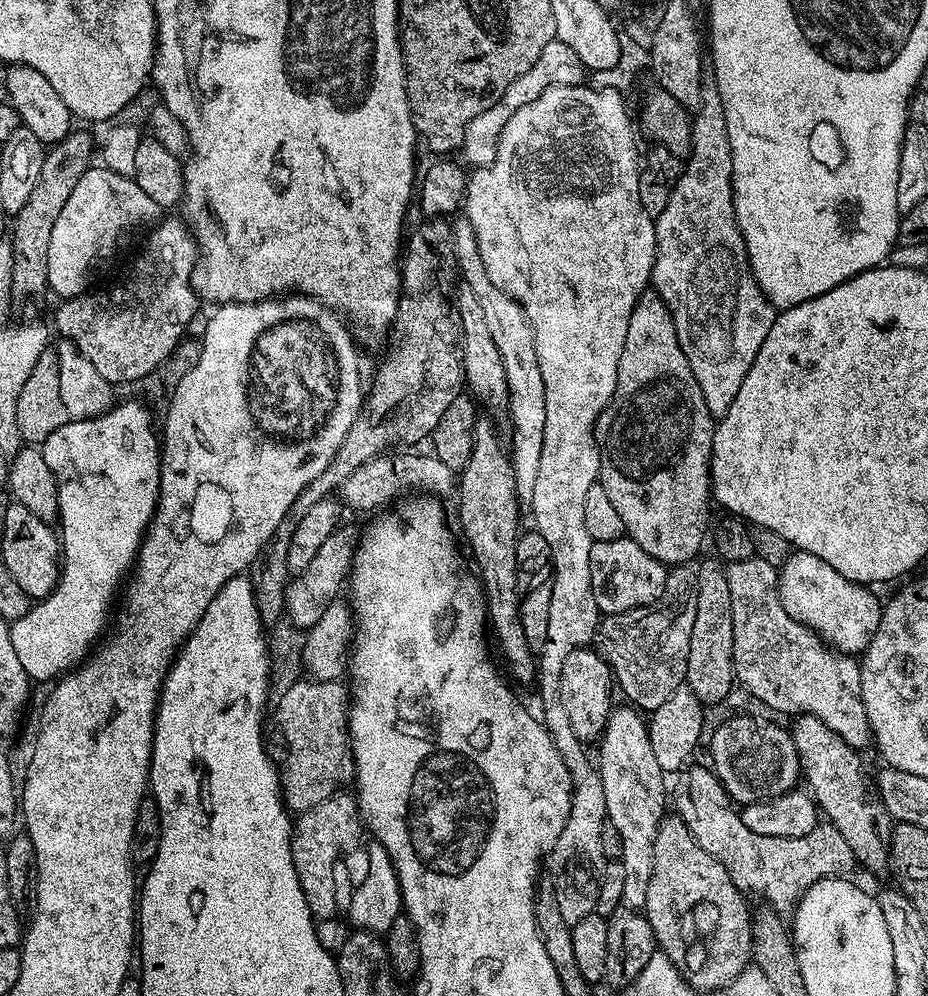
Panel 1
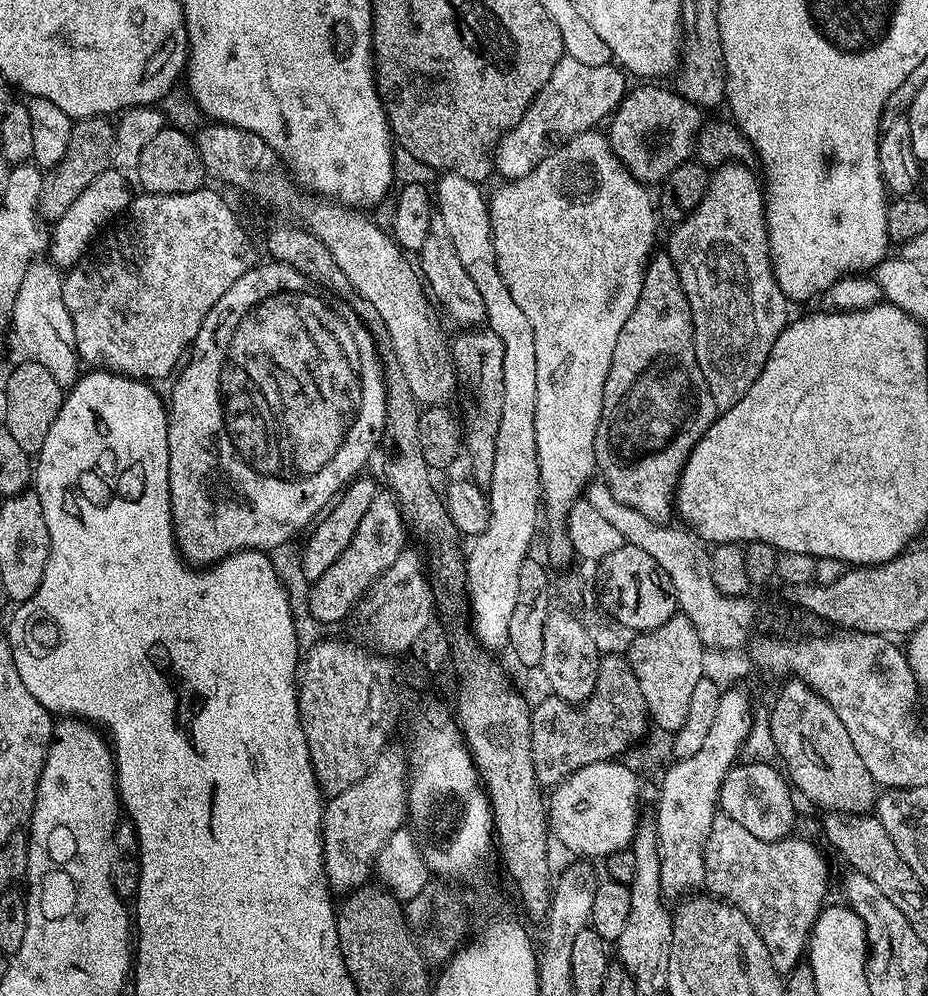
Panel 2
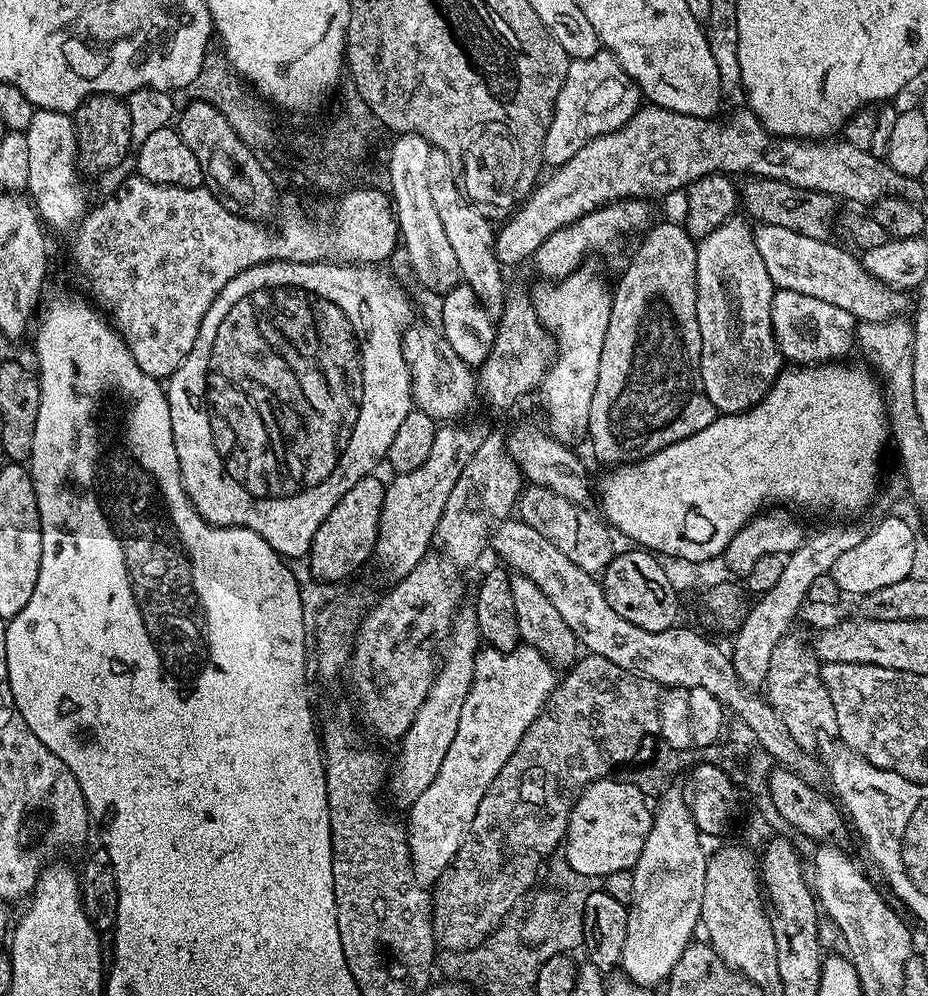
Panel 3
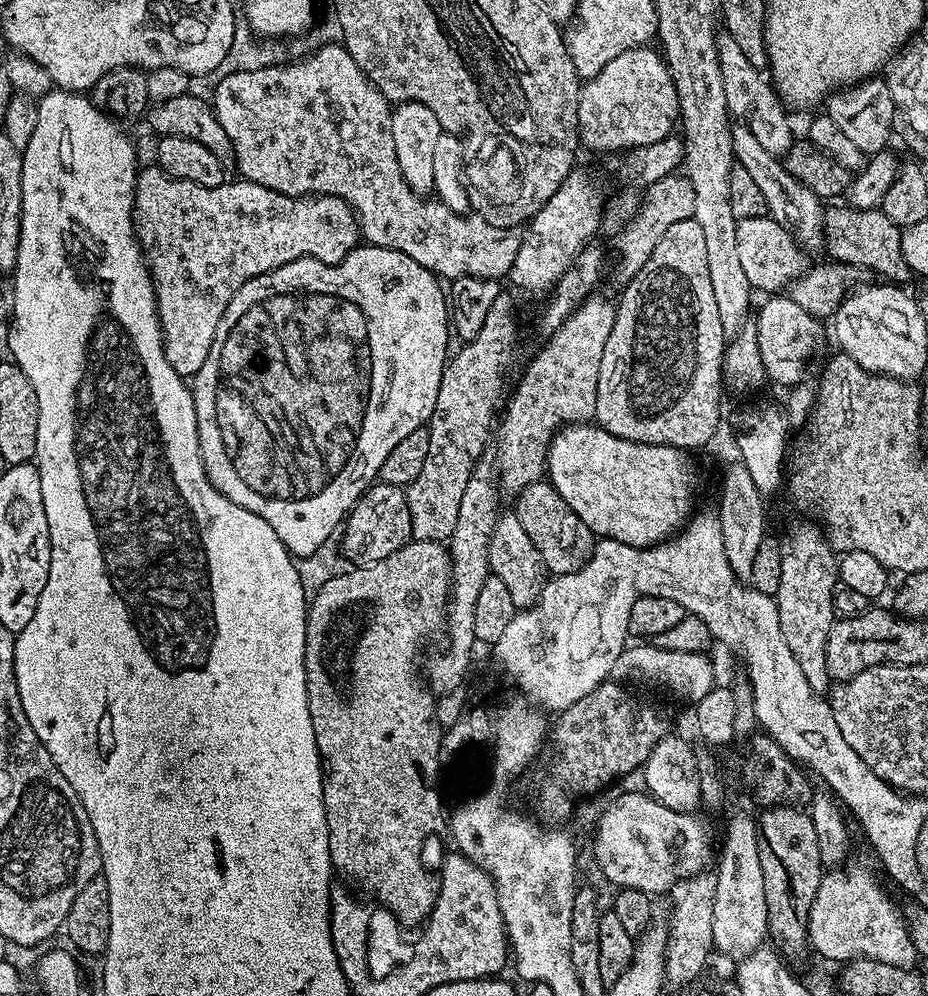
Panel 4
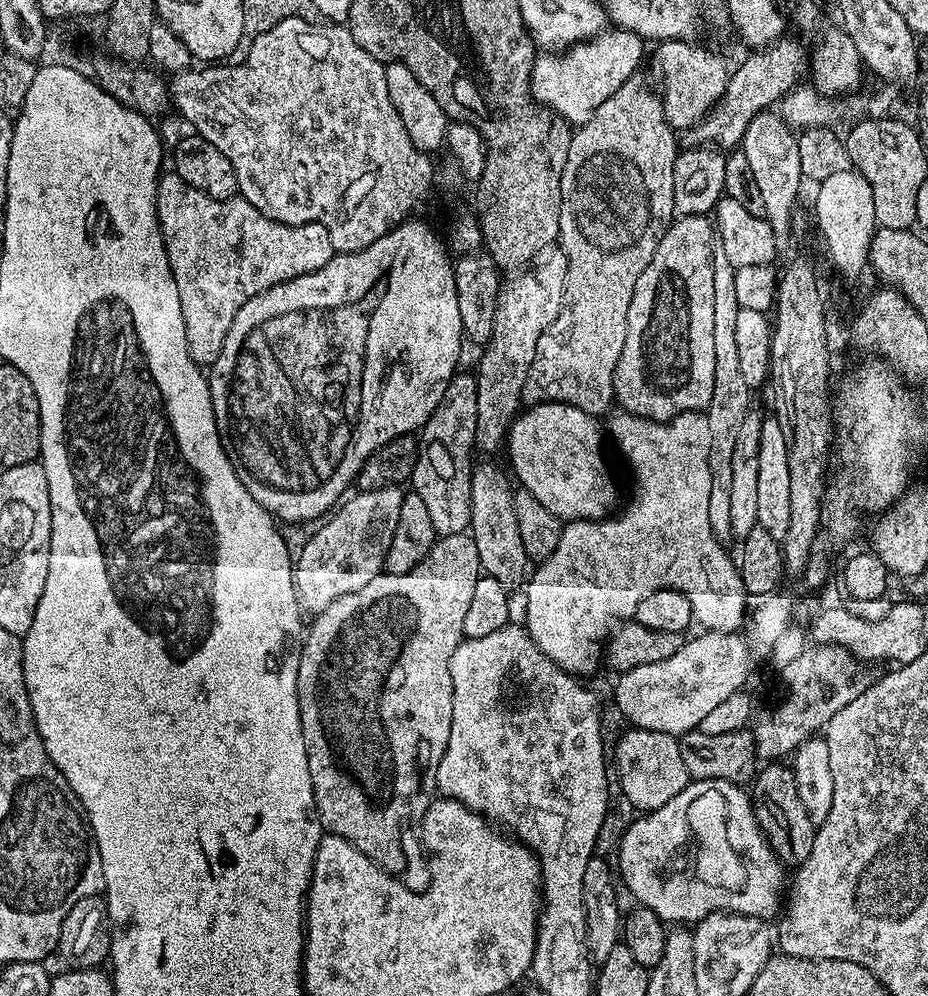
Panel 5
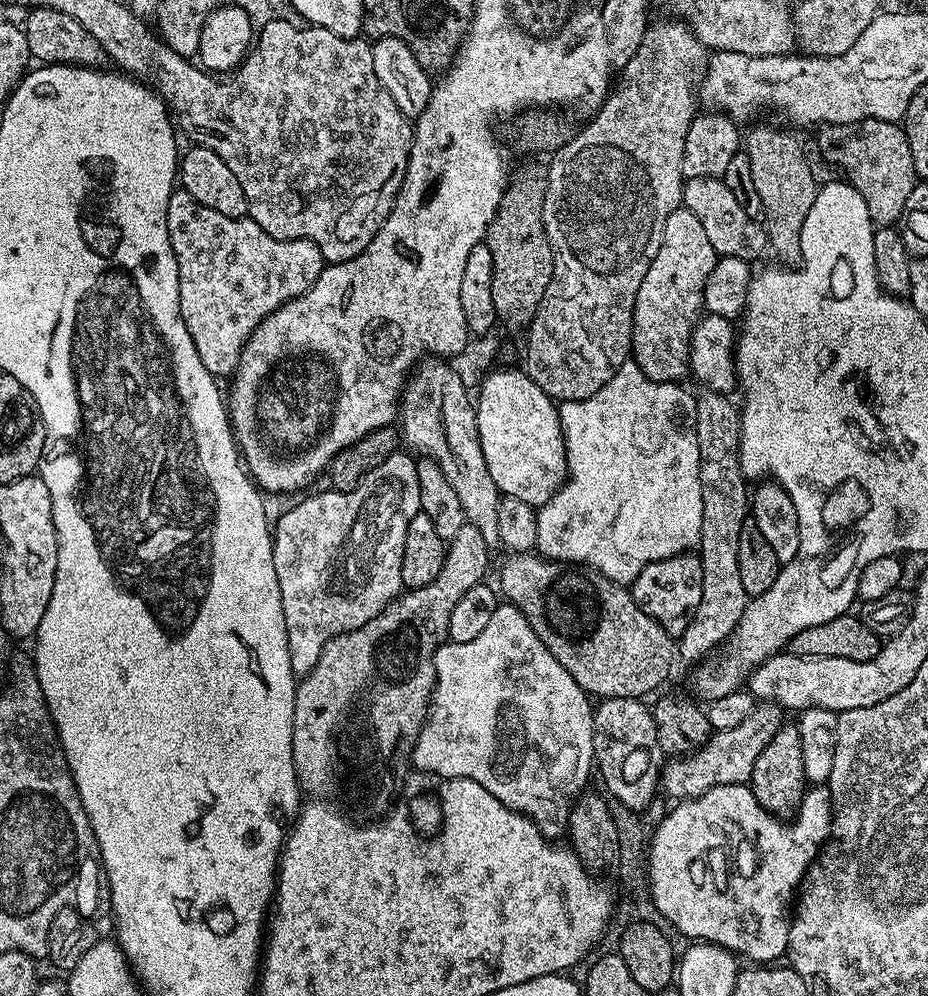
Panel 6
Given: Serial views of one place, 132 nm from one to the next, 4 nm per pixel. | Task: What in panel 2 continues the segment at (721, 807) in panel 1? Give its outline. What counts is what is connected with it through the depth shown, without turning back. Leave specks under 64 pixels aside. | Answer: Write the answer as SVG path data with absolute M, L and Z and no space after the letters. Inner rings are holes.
M718 814L712 820L712 829L704 843L707 891L746 914L748 921L758 930L762 942L766 942L770 962L774 962L781 974L793 972L801 963L808 947L808 938L812 935L812 924L825 907L824 895L828 892L828 864L823 854L808 840L792 839L759 840L750 834L750 830L742 830L742 826L738 826L738 822L729 816Z

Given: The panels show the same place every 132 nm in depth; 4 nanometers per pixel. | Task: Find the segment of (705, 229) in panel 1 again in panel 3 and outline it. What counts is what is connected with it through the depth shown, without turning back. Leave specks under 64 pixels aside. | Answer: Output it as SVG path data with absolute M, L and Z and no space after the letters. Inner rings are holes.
M729 220L696 245L696 303L698 326L702 334L700 369L706 394L720 414L747 412L753 408L772 389L772 384L782 371L782 357L772 332L772 300L778 289L772 283L770 270L766 268L766 262L756 245L753 225L744 220Z

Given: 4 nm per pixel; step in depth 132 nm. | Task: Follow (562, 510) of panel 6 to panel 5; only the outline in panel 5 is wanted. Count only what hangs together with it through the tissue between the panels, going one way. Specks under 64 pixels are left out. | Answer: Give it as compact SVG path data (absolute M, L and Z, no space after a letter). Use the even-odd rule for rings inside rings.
M616 410L607 420L607 435L609 432L613 442L620 444L621 454L628 459L636 475L632 505L625 512L617 511L602 520L565 523L560 529L554 554L539 561L535 565L536 573L534 568L527 577L528 593L524 596L522 624L530 638L546 658L577 678L585 678L602 664L606 641L612 630L621 622L631 621L642 598L647 598L654 590L669 588L686 594L686 598L690 598L695 623L704 624L700 626L713 632L743 629L750 603L739 567L733 557L732 560L728 557L725 545L710 526L710 422L707 415L704 412L683 412L673 420L647 420Z

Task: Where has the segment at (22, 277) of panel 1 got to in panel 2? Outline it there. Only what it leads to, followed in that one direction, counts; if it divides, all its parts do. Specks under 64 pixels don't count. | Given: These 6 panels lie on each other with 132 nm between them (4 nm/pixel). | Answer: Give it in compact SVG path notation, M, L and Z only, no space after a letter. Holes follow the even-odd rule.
M86 116L73 123L66 154L53 168L43 173L44 181L38 198L41 221L60 220L62 214L74 206L74 198L78 198L78 194L82 194L82 190L86 190L86 186L98 178L98 174L109 171L115 132L113 121L102 116Z

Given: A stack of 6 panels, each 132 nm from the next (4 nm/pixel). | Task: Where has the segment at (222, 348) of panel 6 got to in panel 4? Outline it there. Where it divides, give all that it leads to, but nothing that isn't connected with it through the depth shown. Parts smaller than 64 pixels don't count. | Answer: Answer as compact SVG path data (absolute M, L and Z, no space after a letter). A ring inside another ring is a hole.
M159 166L151 167L141 167L136 173L132 225L136 228L136 241L140 244L156 291L156 313L164 335L166 362L170 362L178 375L185 378L195 377L196 372L202 370L218 322L222 322L230 298L242 290L247 280L304 256L321 260L324 264L337 264L361 243L356 213L337 196L287 196L243 178L236 178L233 184L231 181L217 188L207 188L194 182L176 180Z

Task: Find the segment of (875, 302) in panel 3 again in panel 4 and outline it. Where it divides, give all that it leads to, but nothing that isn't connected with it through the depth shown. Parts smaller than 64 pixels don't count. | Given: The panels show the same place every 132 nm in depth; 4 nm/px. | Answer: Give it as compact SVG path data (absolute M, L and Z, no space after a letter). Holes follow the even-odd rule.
M771 216L746 218L737 223L736 229L738 230L738 259L742 262L742 274L746 274L746 278L757 293L779 293L793 285L808 271L810 260L804 257L805 249L788 229L783 228Z

